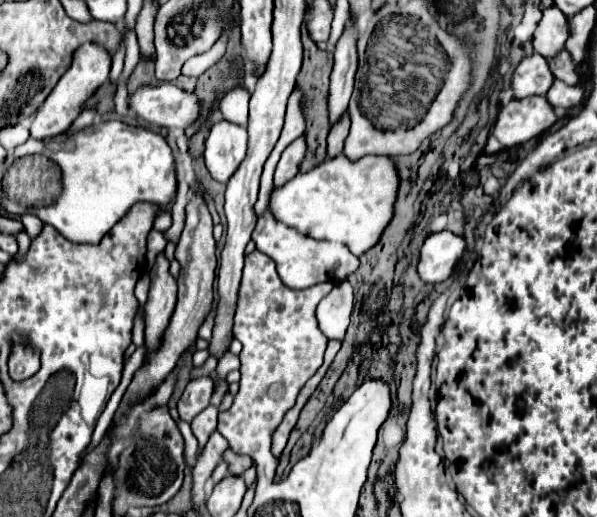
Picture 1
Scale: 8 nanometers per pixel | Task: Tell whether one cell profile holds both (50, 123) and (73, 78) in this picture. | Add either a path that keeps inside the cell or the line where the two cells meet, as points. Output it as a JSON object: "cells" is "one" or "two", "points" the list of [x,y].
{"cells":"one","points":[[60,102]]}

